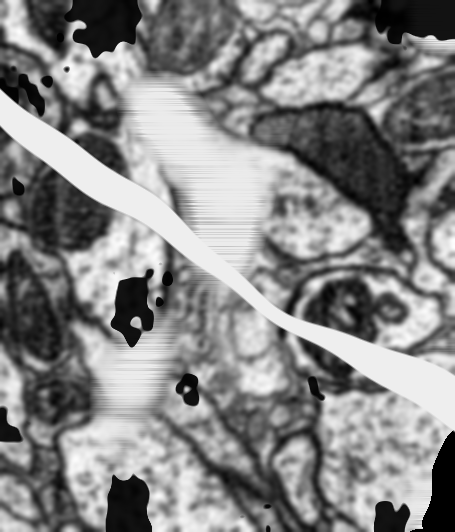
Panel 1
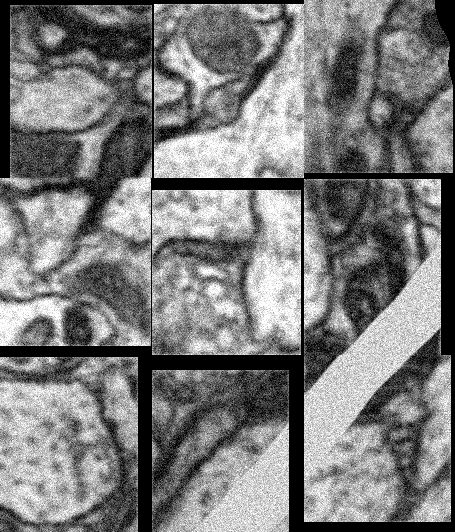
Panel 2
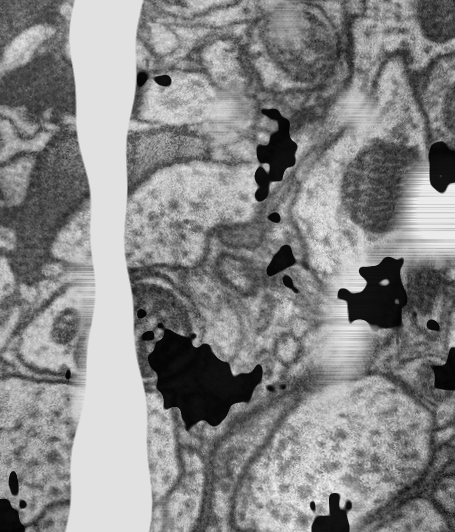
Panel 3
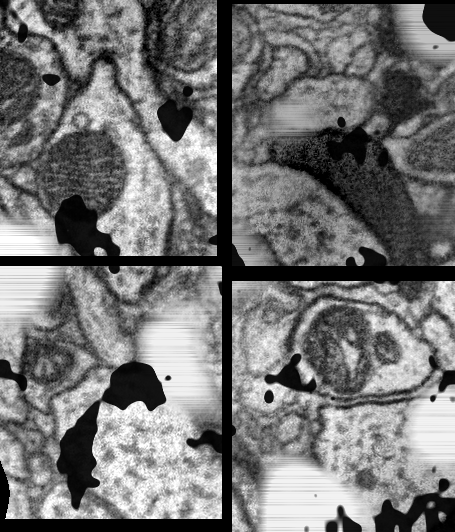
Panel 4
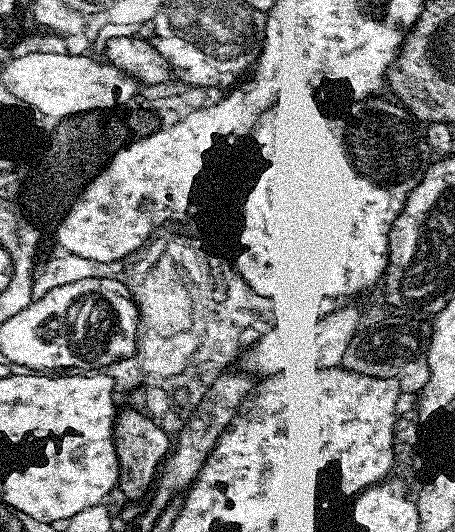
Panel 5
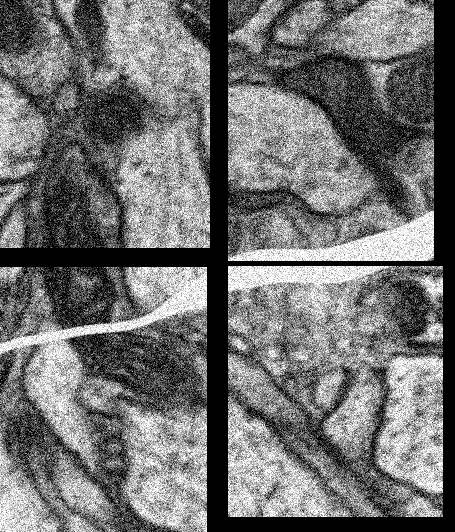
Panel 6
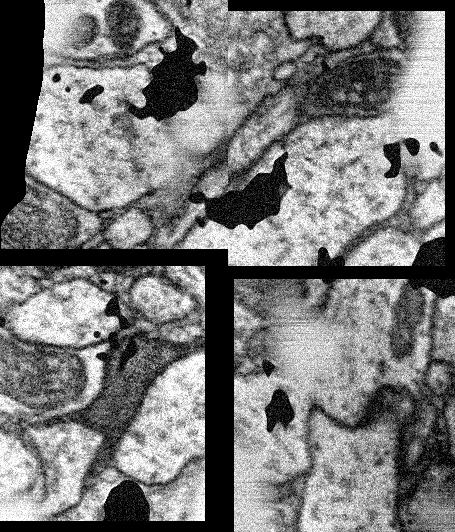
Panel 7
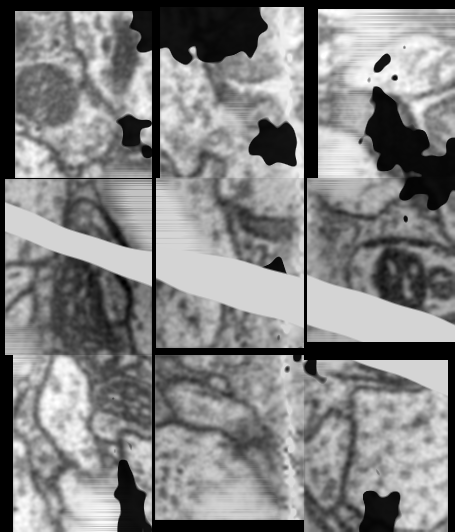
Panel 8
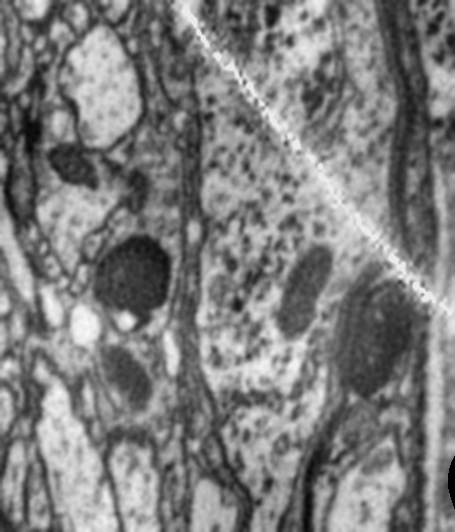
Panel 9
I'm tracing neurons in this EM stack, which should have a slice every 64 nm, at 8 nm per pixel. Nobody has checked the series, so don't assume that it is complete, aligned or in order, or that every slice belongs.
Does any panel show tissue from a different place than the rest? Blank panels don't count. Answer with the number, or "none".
9

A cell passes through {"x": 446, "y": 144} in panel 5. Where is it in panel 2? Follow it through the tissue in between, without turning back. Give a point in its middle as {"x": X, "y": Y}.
{"x": 379, "y": 109}

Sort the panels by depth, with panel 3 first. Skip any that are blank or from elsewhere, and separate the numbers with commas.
3, 4, 1, 5, 8, 6, 7, 2

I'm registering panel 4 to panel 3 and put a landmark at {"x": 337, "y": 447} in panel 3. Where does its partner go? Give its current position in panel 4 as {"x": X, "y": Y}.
{"x": 135, "y": 433}

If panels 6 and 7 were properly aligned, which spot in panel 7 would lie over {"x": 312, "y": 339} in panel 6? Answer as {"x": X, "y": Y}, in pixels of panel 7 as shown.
{"x": 227, "y": 36}

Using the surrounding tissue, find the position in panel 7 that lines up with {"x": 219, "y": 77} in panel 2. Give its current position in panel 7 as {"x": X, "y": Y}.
{"x": 260, "y": 319}

